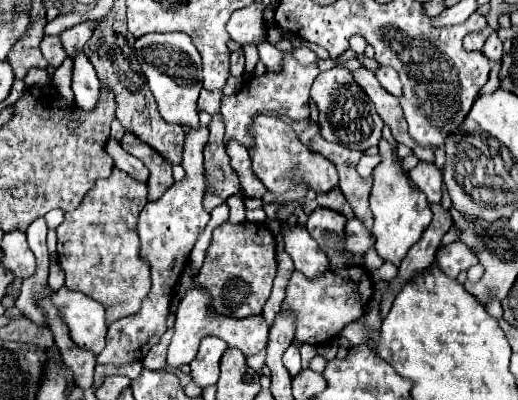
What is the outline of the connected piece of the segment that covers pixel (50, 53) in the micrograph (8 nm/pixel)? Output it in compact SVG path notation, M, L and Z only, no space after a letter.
M44 36L42 44L40 44L40 50L42 50L48 66L52 66L52 68L60 68L62 62L66 60L66 52L62 50L62 44L60 44L58 36Z

